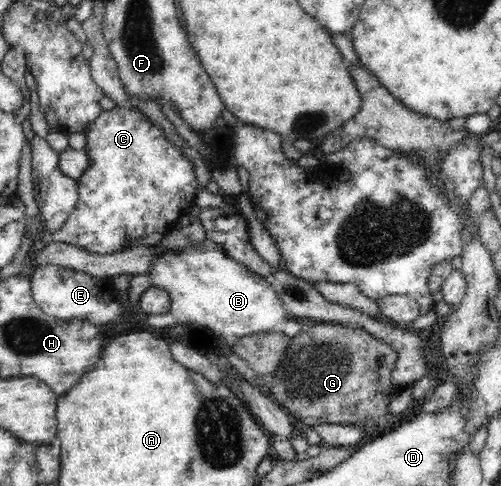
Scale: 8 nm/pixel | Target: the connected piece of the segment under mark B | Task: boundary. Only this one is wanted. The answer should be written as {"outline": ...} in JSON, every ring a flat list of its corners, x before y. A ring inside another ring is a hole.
{"outline":[[205,237,201,242,190,244,184,251,175,253,166,251,156,256,150,271,149,282,151,286,158,287,169,296,169,310,164,315,148,315,148,325,153,328,173,327,181,324,192,324,196,327,208,327,218,337,256,335,257,332,276,331,278,321,289,318,284,304,277,292,271,287,263,275,249,271,238,260,234,260,215,240]]}

